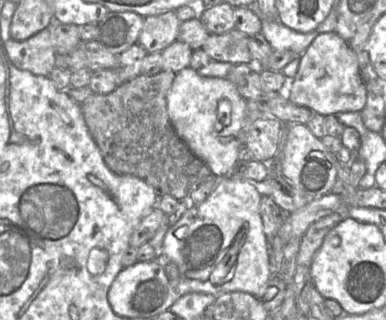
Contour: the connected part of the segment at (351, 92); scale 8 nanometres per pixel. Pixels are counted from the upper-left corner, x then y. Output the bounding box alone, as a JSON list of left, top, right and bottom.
[286,31,366,116]

